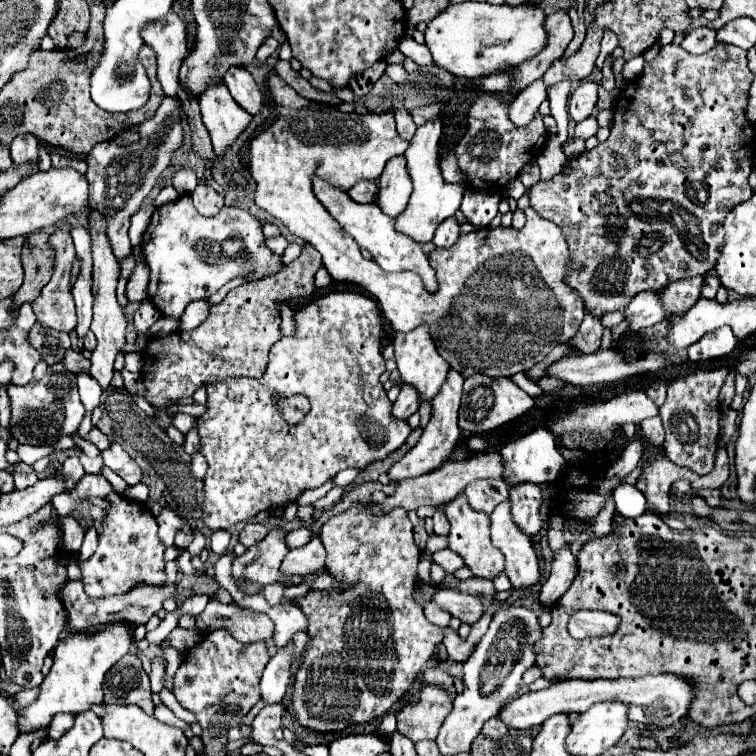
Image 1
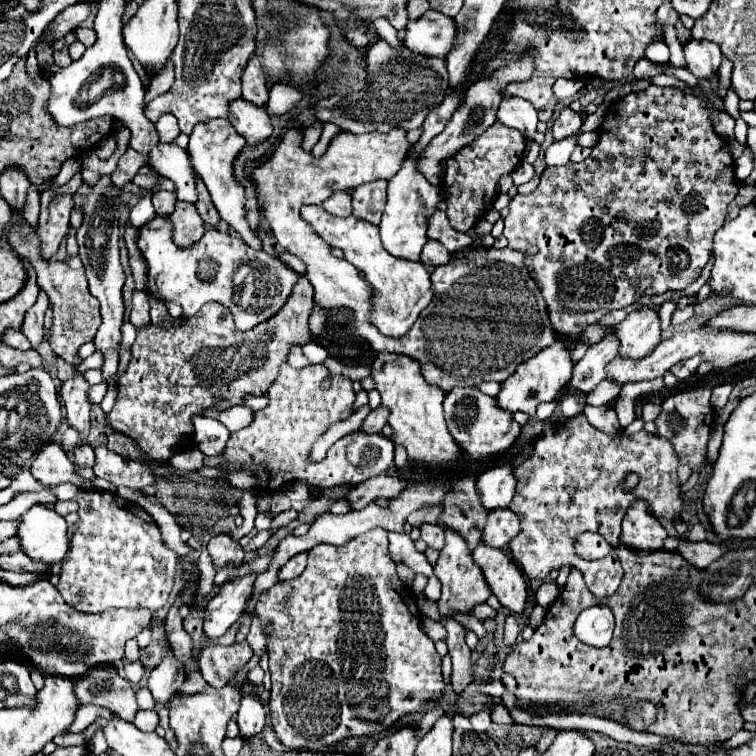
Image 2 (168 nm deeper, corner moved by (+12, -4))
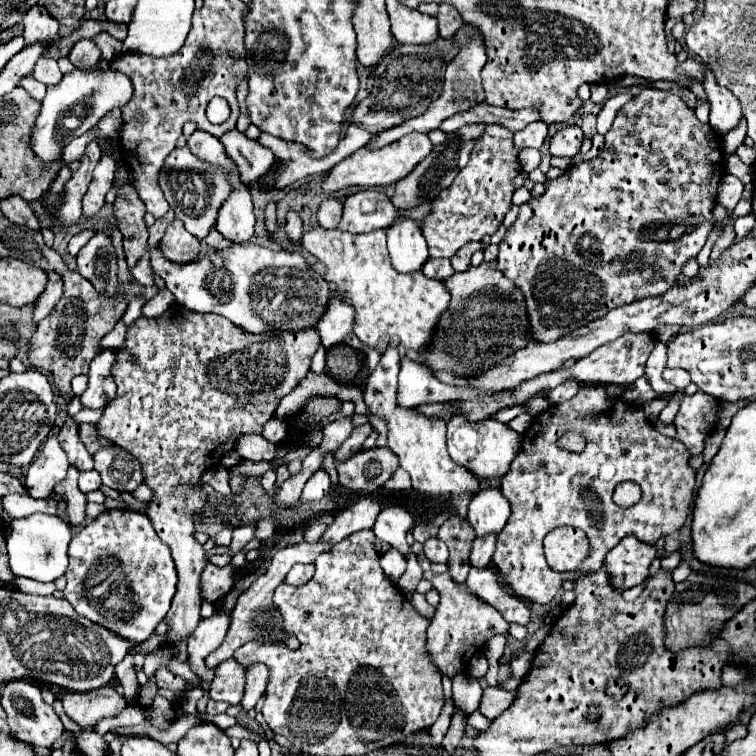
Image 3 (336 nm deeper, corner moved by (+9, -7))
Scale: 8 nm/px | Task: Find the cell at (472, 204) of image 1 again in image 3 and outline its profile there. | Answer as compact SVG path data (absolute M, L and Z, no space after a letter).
M361 190L361 192L351 194L345 200L345 204L343 204L343 218L341 218L337 228L353 232L353 234L385 230L401 215L422 220L430 211L430 200L426 200L416 208L399 212L385 192L379 192L379 190Z

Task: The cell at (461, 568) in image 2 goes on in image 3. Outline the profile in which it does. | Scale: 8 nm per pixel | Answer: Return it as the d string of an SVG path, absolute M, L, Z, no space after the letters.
M430 570L423 573L433 588L439 590L441 602L437 606L437 612L427 628L427 650L433 656L437 668L441 674L447 674L449 678L457 672L465 672L467 664L473 654L481 652L485 648L485 642L493 638L495 634L507 634L509 624L503 620L499 610L495 610L491 604L483 602L479 596L471 594L467 588L467 582L457 584L449 572L445 574L433 574Z

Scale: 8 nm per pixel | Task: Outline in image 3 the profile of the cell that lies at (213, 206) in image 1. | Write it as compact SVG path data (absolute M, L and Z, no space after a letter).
M175 218L161 240L163 254L173 262L191 262L201 252L201 240L195 238L179 218Z

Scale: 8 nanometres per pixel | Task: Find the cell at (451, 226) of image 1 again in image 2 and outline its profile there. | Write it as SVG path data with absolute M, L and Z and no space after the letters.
M428 241L428 243L424 245L424 249L422 249L420 263L430 265L430 267L438 267L438 265L448 263L450 257L452 257L452 255L448 253L448 249L446 249L442 243L438 243L438 241Z

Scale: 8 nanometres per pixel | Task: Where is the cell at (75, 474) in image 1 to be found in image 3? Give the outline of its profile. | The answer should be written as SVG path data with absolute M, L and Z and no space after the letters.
M105 510L97 516L97 526L83 526L71 538L69 544L69 568L65 572L67 588L63 590L63 598L73 606L79 616L89 618L115 634L123 634L125 638L135 638L135 642L145 642L157 624L165 618L171 606L171 598L175 594L177 572L171 558L171 550L161 542L151 526L147 514L133 510Z

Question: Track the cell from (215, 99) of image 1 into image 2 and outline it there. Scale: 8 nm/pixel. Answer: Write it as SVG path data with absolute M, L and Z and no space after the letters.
M212 119L208 123L198 123L190 135L190 143L188 143L188 153L192 157L192 165L198 171L198 175L202 177L214 207L218 209L220 217L254 249L262 249L260 239L256 237L254 231L250 231L248 221L246 221L246 191L240 185L240 181L234 177L234 161L238 157L238 153L244 147L244 137L236 135L234 127L230 125L230 121L226 119Z

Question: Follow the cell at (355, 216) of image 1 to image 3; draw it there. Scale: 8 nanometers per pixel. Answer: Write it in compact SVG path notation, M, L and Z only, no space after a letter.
M321 226L309 228L301 242L313 256L317 256L327 272L329 280L337 290L345 290L347 298L355 306L355 336L376 346L384 336L398 337L409 350L419 351L431 338L431 330L437 324L439 314L449 306L449 292L439 280L427 278L421 270L413 274L399 274L389 260L385 246L385 230L371 234L351 234L343 230L327 230Z

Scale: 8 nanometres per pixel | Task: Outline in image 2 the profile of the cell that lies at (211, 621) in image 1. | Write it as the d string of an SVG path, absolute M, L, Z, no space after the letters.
M234 643L230 647L224 647L224 645L208 645L204 647L202 655L200 655L200 673L202 677L206 679L208 685L220 689L220 687L226 687L230 683L230 679L234 677L234 673L238 673L248 661L252 659L252 649L248 647L248 643Z

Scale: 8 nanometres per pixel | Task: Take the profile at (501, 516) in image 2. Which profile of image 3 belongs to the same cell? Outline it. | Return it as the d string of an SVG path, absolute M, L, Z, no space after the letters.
M487 534L487 536L475 538L473 550L471 550L471 566L487 566L487 564L491 564L495 544L497 544L497 534Z

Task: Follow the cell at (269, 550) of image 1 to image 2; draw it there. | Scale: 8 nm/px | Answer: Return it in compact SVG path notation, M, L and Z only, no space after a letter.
M252 573L232 583L226 583L222 585L220 593L214 599L210 599L210 603L206 605L204 617L202 617L206 637L224 635L240 619L244 605L248 601L248 595L252 593L254 579L256 575Z

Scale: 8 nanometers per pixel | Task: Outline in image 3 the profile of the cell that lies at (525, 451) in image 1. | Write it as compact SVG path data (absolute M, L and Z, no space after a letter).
M485 488L477 492L469 504L467 520L475 526L475 534L483 536L489 532L503 530L509 518L509 500L503 496L501 488Z

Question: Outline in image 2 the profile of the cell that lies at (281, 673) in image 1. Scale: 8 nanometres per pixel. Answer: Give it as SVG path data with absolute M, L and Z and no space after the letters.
M244 695L242 705L238 711L238 727L240 727L240 737L244 741L250 741L258 737L264 729L264 705L258 695Z

